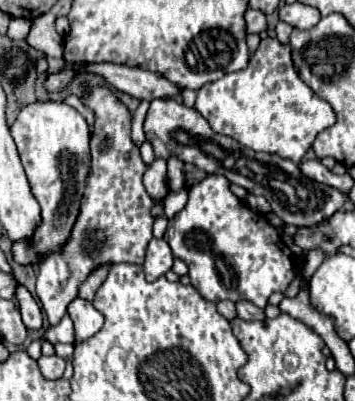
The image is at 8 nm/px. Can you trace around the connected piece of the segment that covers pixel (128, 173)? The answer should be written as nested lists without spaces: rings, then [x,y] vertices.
[[[87,86],[79,98],[95,114],[95,130],[91,134],[91,172],[85,182],[79,216],[73,224],[69,240],[63,242],[59,250],[51,252],[39,266],[37,296],[41,298],[51,326],[59,324],[69,302],[75,300],[79,286],[93,270],[117,262],[143,264],[147,244],[153,238],[151,228],[155,222],[151,208],[157,202],[143,186],[147,164],[131,140],[129,108],[107,86]]]

